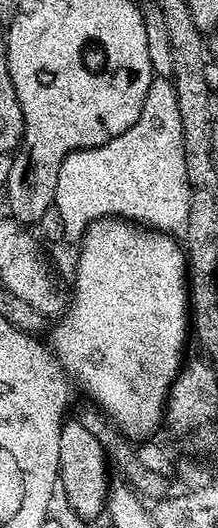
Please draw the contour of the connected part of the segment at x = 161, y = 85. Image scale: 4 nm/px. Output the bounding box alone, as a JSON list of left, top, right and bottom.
[53,76,190,239]

